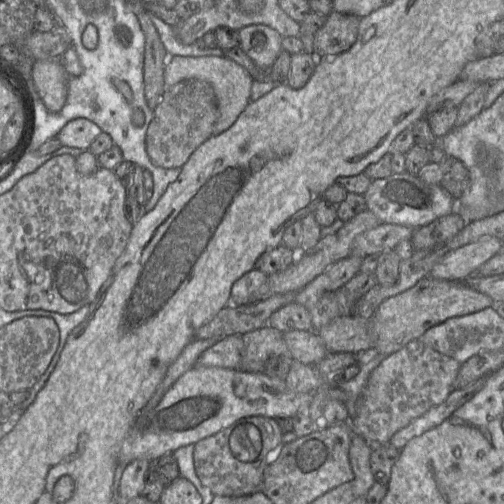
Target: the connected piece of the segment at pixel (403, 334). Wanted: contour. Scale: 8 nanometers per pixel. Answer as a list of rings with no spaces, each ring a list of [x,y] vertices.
[[[427,276],[415,286],[384,300],[369,319],[369,333],[373,349],[383,356],[388,356],[413,340],[418,340],[424,333],[444,321],[479,312],[492,307],[494,301],[466,285],[463,281],[447,281]]]

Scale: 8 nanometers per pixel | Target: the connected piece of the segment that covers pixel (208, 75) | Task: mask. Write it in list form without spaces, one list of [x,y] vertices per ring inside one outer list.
[[[226,56],[168,57],[164,69],[164,92],[181,81],[191,79],[207,82],[215,92],[219,116],[214,125],[213,136],[219,135],[230,128],[250,102],[253,77],[245,68]]]

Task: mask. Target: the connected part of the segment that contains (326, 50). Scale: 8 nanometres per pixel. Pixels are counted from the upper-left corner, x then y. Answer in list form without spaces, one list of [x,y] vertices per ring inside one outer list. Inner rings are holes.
[[[332,11],[314,39],[315,57],[324,59],[347,51],[357,40],[360,18]]]

